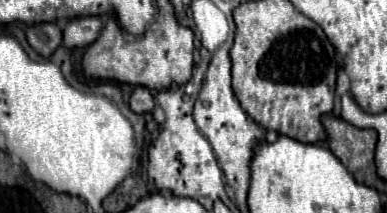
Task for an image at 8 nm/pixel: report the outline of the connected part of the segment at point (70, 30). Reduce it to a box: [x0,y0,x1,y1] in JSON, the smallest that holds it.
[63,17,101,49]

